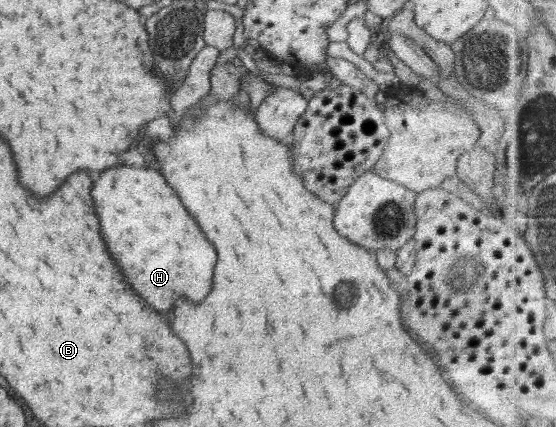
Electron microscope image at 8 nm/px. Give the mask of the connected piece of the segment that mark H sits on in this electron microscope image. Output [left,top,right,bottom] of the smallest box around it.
[92,166,216,311]

